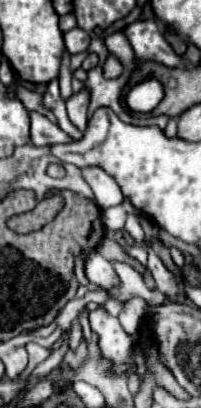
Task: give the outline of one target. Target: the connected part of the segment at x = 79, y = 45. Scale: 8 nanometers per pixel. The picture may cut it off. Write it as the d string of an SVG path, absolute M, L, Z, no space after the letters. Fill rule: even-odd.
M74 27L74 29L70 29L68 33L64 33L64 43L66 43L66 49L68 49L70 55L82 53L82 51L86 51L88 45L90 45L90 35L88 35L86 31Z

